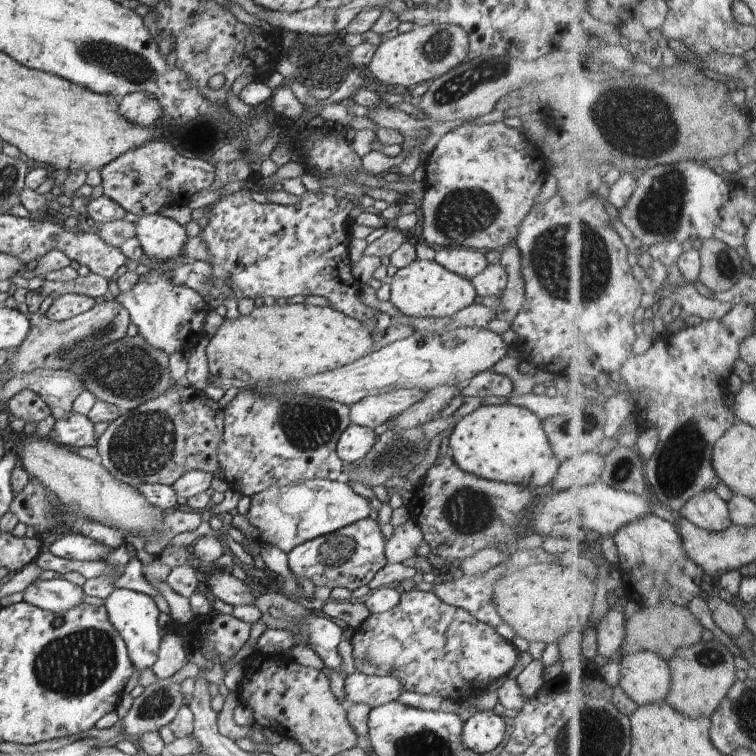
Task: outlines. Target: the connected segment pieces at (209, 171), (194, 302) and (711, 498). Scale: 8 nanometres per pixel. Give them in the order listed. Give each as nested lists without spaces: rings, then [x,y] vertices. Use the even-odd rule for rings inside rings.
[[[148,141],[101,168],[103,194],[139,217],[160,213],[165,207],[188,204],[191,196],[214,182],[215,167],[202,159],[186,158],[169,142]]]
[[[157,270],[147,274],[133,286],[132,289],[121,291],[115,298],[121,302],[124,308],[128,309],[131,322],[138,326],[139,333],[156,348],[165,350],[169,355],[176,351],[191,351],[199,336],[205,334],[203,331],[205,316],[208,311],[208,304],[194,289],[186,286],[176,286],[167,278],[158,277]]]
[[[716,491],[695,496],[685,508],[686,516],[709,531],[725,531],[735,525],[731,504]]]

